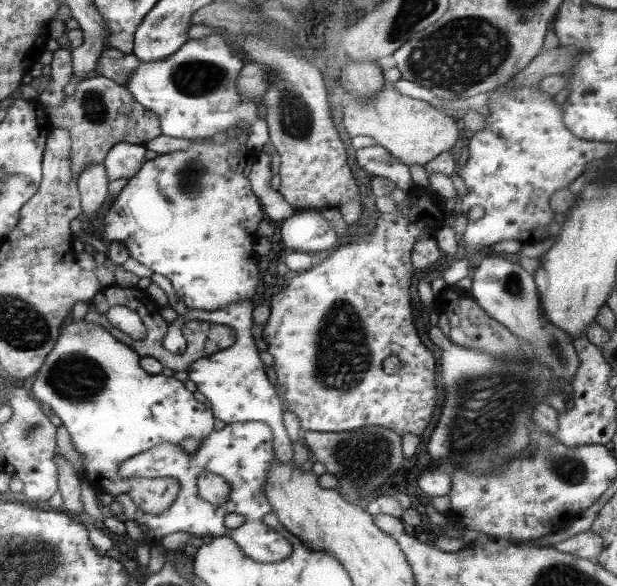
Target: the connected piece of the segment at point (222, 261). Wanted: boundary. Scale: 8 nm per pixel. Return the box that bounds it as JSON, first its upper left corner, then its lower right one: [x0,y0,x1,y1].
[101,130,263,311]

